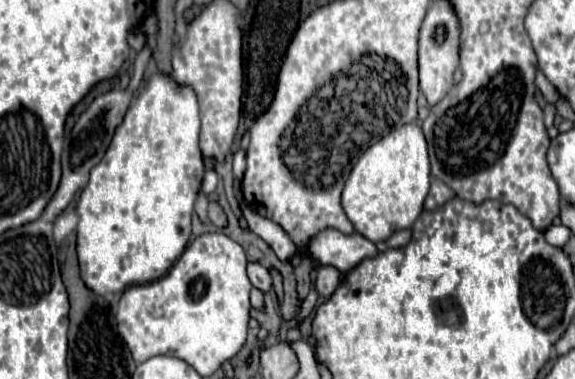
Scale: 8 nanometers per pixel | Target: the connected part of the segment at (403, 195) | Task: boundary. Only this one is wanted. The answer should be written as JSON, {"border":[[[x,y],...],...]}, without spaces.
{"border":[[[405,124],[363,152],[345,182],[343,210],[361,236],[379,244],[395,230],[413,226],[423,212],[429,182],[431,170],[423,130],[417,124]]]}

